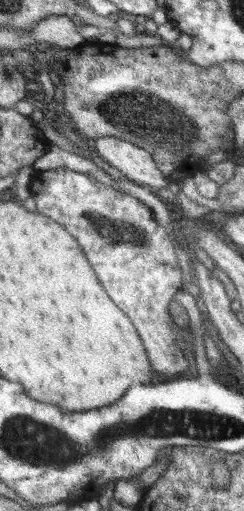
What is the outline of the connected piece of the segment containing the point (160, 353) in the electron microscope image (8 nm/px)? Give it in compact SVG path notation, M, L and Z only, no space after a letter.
M56 168L47 171L34 171L30 181L30 191L36 201L40 214L64 225L68 233L76 238L84 249L87 259L91 259L92 268L97 274L100 284L108 296L112 298L120 310L128 310L128 316L140 332L140 338L144 340L144 346L148 348L152 366L158 374L162 374L166 380L172 380L183 376L190 365L182 350L176 348L176 340L180 338L180 328L172 322L168 306L174 298L174 294L182 286L182 272L178 268L178 260L174 254L174 246L166 230L154 220L148 206L144 206L138 198L116 192L110 186L98 186L98 182L90 180L84 173L69 170L68 168Z

